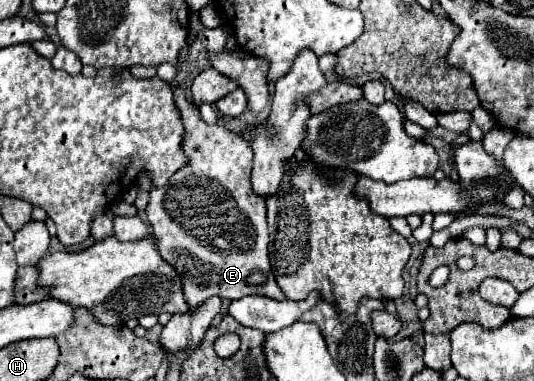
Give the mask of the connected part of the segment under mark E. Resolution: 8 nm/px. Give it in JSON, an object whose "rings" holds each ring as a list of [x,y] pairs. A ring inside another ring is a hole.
{"rings":[[[186,86],[174,92],[174,101],[183,111],[183,125],[187,139],[183,143],[191,163],[179,169],[165,187],[153,187],[147,217],[153,227],[153,239],[157,241],[159,255],[179,273],[183,281],[183,297],[189,309],[201,307],[209,297],[241,299],[247,295],[265,295],[271,299],[287,299],[279,289],[275,275],[269,265],[269,229],[267,229],[267,207],[265,201],[251,189],[251,167],[253,151],[251,145],[237,133],[221,125],[207,125],[199,109],[187,101]]]}

